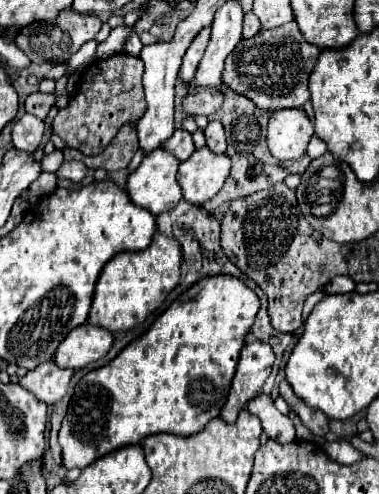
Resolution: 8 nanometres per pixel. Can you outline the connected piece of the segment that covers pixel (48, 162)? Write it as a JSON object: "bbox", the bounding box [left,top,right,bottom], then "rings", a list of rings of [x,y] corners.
{"bbox":[43,149,63,173],"rings":[[[55,149],[55,153],[43,157],[43,169],[51,171],[51,173],[55,173],[61,167],[61,163],[63,163],[63,153],[59,149]]]}

